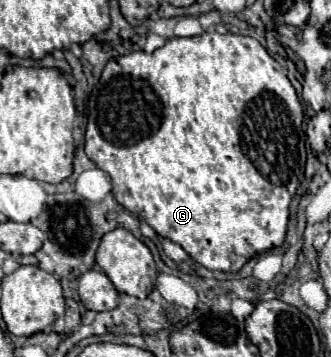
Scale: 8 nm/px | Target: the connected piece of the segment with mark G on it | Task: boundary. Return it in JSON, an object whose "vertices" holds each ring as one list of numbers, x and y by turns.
{"vertices":[[204,32,192,38,170,38,162,48,148,54,144,50,130,52,110,60,102,72,100,82,94,86,88,100,88,128,86,128,86,156,112,178,114,198,136,218,148,222,162,238,180,244,198,264,208,270,238,272,252,256,272,250,284,242,288,224,290,200,304,178,306,164,306,134,302,130,304,110,294,86,290,84,284,68,264,50,264,46,250,36]]}

